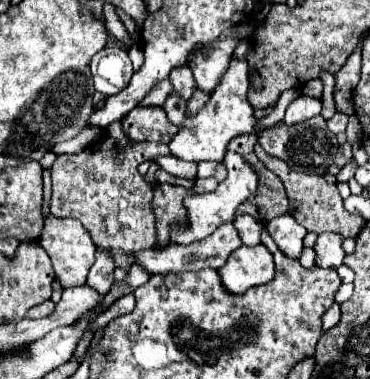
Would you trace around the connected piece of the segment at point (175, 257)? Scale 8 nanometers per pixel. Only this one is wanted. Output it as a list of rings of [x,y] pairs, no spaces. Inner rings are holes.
[[[232,221],[222,223],[210,237],[194,243],[194,245],[166,245],[162,249],[144,249],[144,251],[134,251],[134,265],[140,265],[144,271],[150,275],[166,275],[166,273],[182,273],[182,271],[200,271],[200,269],[220,269],[228,255],[242,247],[242,241],[238,237],[238,231]]]

